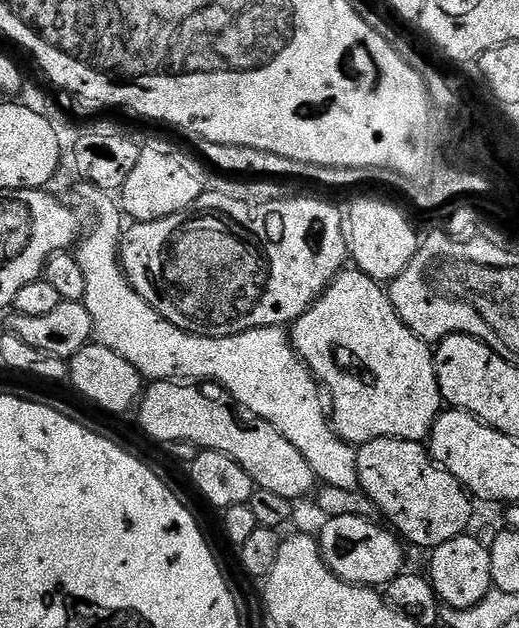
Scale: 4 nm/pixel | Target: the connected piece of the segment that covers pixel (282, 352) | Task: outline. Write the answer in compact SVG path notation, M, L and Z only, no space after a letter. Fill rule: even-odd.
M79 181L77 185L78 187L71 192L69 201L75 207L83 206L86 210L94 210L94 223L91 224L87 234L85 231L84 237L76 246L76 257L80 268L84 271L82 301L88 308L88 316L92 316L93 341L104 348L112 348L116 356L124 356L124 360L128 360L128 364L132 364L132 368L136 368L136 372L150 382L168 382L174 379L198 380L194 378L215 382L218 388L229 394L239 406L248 408L256 416L268 420L268 424L272 424L276 432L280 432L284 440L288 440L288 444L292 444L292 448L296 448L300 456L308 460L308 468L312 468L315 479L319 483L327 482L330 485L324 487L322 491L321 489L317 491L318 510L322 516L326 518L360 516L371 520L377 519L379 512L374 501L358 491L357 449L334 431L331 415L327 407L326 410L322 407L323 395L320 393L319 383L298 357L289 333L280 326L265 326L223 338L209 338L190 334L187 330L173 326L167 318L160 316L156 308L152 308L152 304L148 304L148 300L144 300L144 296L134 291L122 270L120 251L124 233L124 215L119 199L111 191L91 182Z

